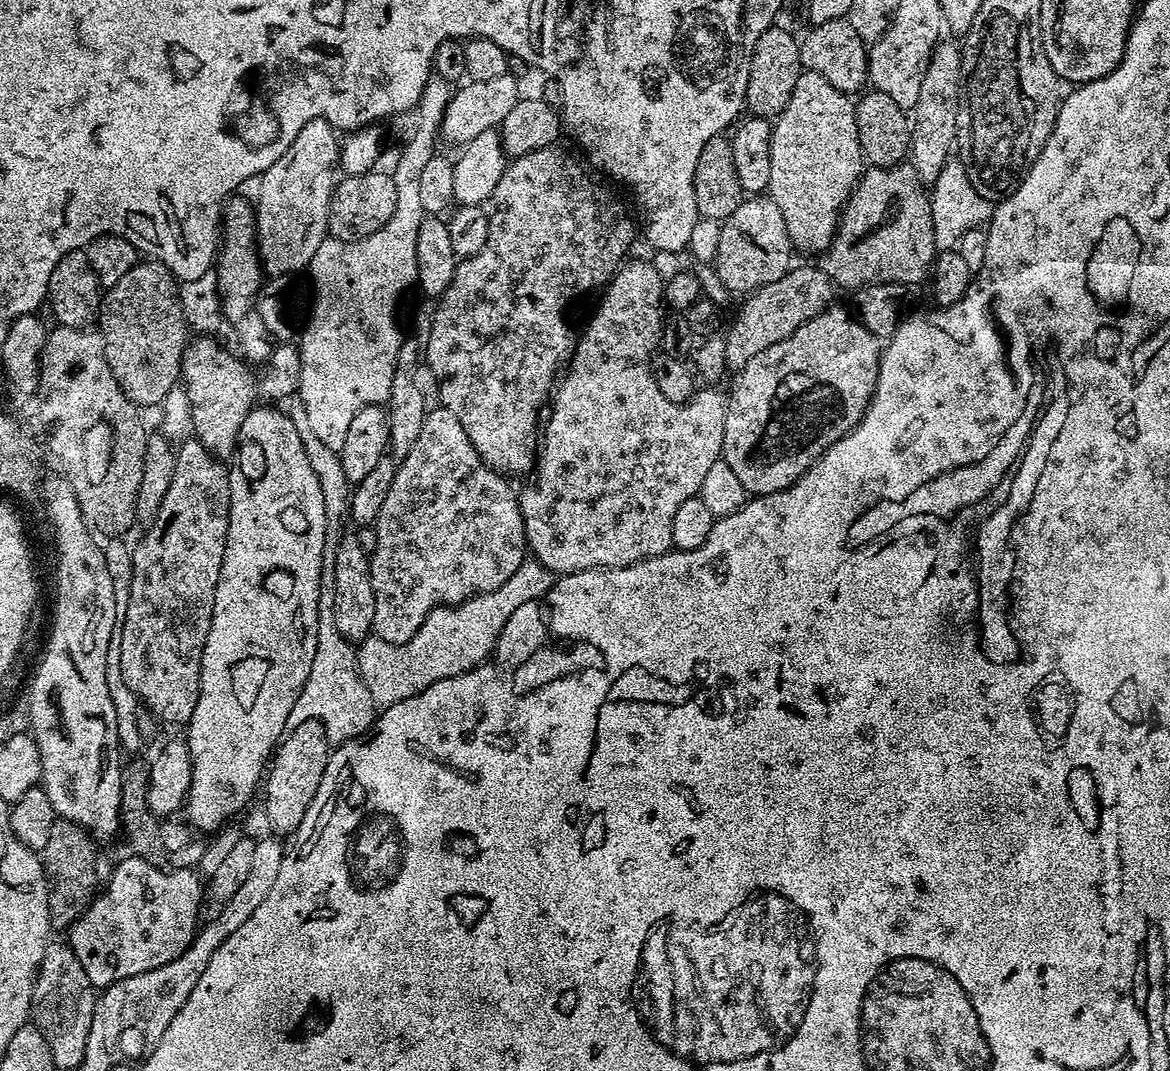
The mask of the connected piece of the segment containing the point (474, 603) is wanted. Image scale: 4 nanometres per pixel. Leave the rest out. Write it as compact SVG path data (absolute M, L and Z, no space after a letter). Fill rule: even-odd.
M525 558L522 566L498 586L498 590L490 590L486 594L472 596L461 604L441 606L428 615L426 622L405 644L391 644L375 634L367 640L359 641L356 648L356 665L360 671L362 682L366 682L366 690L370 690L370 698L376 703L377 709L383 710L394 706L394 702L402 702L406 698L414 698L422 690L434 686L434 682L442 682L442 678L454 678L458 674L468 672L483 664L493 652L496 651L496 643L506 626L510 622L510 614L518 610L518 606L526 606L526 602L539 600L552 589L554 576L549 569L544 568L535 558Z

